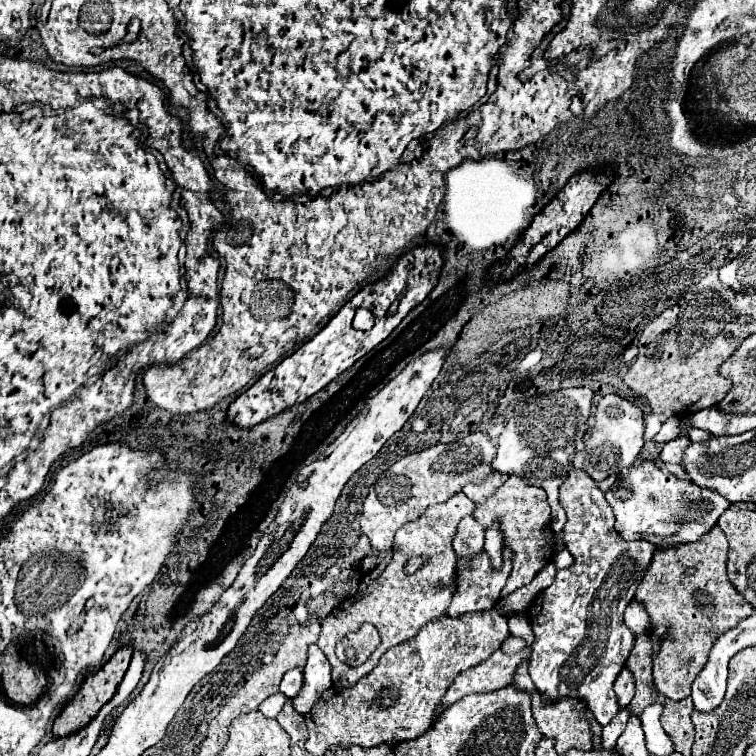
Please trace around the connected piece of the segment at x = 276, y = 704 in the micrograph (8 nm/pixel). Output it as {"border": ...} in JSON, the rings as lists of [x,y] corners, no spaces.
{"border":[[[275,693],[275,695],[271,695],[271,697],[263,703],[263,715],[267,715],[267,717],[277,717],[277,713],[281,711],[285,699],[287,699],[287,697],[285,697],[283,693]]]}

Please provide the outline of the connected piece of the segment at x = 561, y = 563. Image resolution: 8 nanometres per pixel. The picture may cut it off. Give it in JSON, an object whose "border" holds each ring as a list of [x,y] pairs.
{"border":[[[564,548],[559,553],[555,554],[552,562],[557,569],[564,569],[570,567],[573,564],[574,558],[571,553]]]}

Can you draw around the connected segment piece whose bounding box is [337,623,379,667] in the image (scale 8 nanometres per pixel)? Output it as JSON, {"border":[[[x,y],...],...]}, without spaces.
{"border":[[[364,623],[359,631],[348,633],[337,645],[337,657],[341,661],[347,661],[345,649],[351,647],[355,651],[355,659],[349,659],[351,667],[361,665],[363,661],[369,659],[369,655],[377,649],[377,645],[379,645],[379,631],[371,623]]]}

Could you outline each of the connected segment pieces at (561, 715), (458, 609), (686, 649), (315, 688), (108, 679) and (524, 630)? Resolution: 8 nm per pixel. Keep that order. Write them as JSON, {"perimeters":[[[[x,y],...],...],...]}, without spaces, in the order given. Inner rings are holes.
{"perimeters":[[[[525,659],[517,669],[515,669],[515,675],[513,675],[513,687],[525,691],[531,701],[533,701],[533,717],[537,721],[537,727],[539,731],[553,739],[555,741],[555,751],[559,755],[565,755],[569,749],[581,749],[581,751],[589,751],[591,749],[591,729],[587,727],[587,719],[583,719],[583,701],[581,699],[575,699],[575,697],[561,697],[561,699],[555,699],[555,701],[545,701],[543,695],[537,691],[535,683],[531,681],[529,673],[529,659]]],[[[505,547],[505,563],[497,571],[491,567],[489,557],[483,553],[479,559],[471,559],[471,563],[463,563],[459,559],[459,587],[447,609],[451,617],[459,617],[469,611],[487,611],[493,609],[501,599],[501,589],[511,571],[509,565],[509,549]]],[[[717,525],[693,543],[663,547],[655,551],[649,569],[635,591],[637,603],[651,619],[649,639],[653,643],[651,657],[655,687],[675,701],[691,695],[691,683],[703,669],[703,663],[707,663],[713,641],[754,611],[753,605],[737,593],[727,577],[727,549],[727,537]],[[687,567],[695,568],[695,575],[687,577]]],[[[313,645],[307,653],[307,665],[305,665],[305,683],[301,693],[293,699],[295,711],[307,713],[319,699],[323,691],[327,691],[333,685],[331,679],[331,663],[323,655],[323,651]]],[[[127,647],[119,649],[97,673],[93,673],[93,675],[89,675],[85,679],[81,691],[75,695],[73,701],[69,701],[69,705],[55,719],[55,723],[53,723],[53,737],[55,739],[73,735],[73,733],[81,731],[81,727],[89,725],[95,719],[95,715],[101,711],[101,707],[115,695],[115,691],[117,691],[117,687],[119,687],[119,683],[121,683],[121,679],[125,675],[125,671],[127,671],[127,667],[129,667],[129,661],[131,661],[131,651],[127,651]]],[[[524,613],[513,614],[508,618],[508,627],[511,634],[518,634],[522,638],[526,638],[527,651],[531,651],[531,641],[534,641],[535,637],[527,615]]]]}

